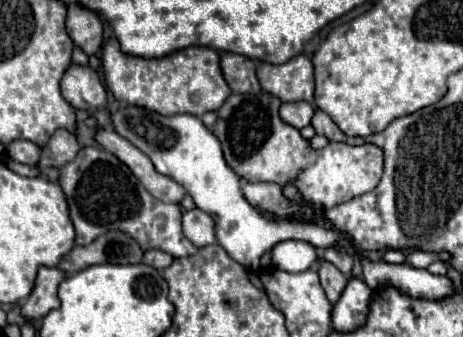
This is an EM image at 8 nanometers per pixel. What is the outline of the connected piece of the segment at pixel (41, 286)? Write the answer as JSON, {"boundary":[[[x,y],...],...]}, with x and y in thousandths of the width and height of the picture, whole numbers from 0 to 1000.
{"boundary":[[[91,789],[82,801],[78,849],[73,849],[69,872],[60,878],[56,902],[48,908],[48,938],[56,950],[82,950],[82,944],[95,944],[108,920],[121,920],[130,908],[121,866],[138,825],[143,825],[143,807],[134,807],[125,795]]]}

